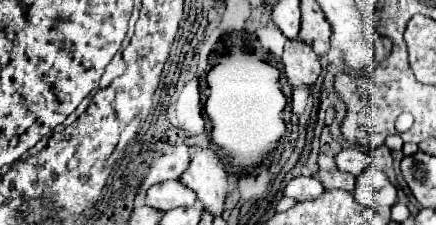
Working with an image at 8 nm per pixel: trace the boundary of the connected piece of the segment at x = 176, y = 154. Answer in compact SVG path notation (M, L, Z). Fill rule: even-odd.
M180 144L180 146L174 146L168 154L162 154L148 170L146 178L142 180L142 186L138 190L138 200L142 200L142 196L146 194L146 190L154 184L160 184L164 180L178 180L184 170L188 168L190 164L190 152L188 152L188 146L186 144Z

